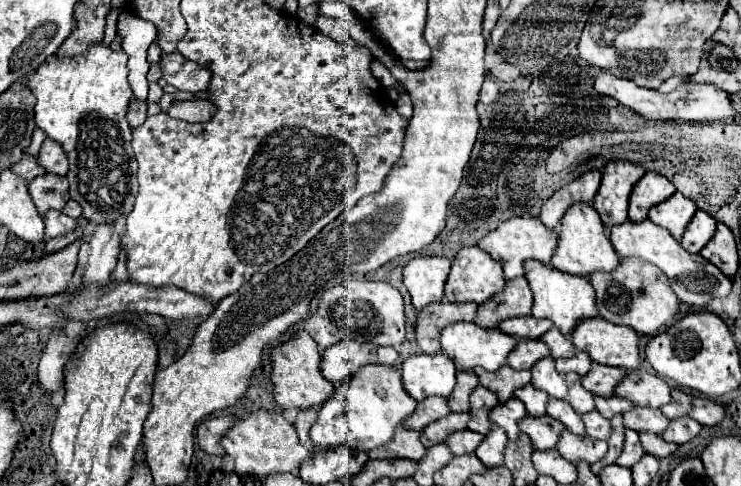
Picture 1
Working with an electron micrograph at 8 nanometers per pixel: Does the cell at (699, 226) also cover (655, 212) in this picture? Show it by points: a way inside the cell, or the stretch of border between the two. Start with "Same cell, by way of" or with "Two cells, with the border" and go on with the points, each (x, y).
Two cells, with the border (680, 242), (682, 235), (686, 230), (686, 227), (690, 224), (692, 217), (694, 217), (696, 211), (699, 208)

